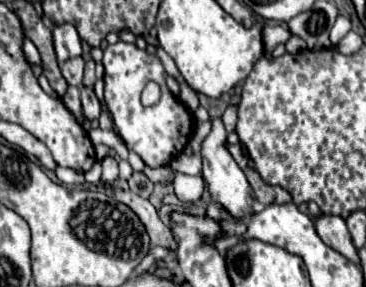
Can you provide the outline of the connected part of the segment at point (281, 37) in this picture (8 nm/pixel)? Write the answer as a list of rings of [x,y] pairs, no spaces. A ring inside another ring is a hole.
[[[275,24],[275,26],[265,26],[265,28],[263,28],[265,52],[271,54],[271,52],[275,50],[275,46],[285,44],[285,42],[289,40],[289,36],[291,36],[291,32],[285,30],[285,28],[281,28],[281,26],[277,26],[277,24]]]

